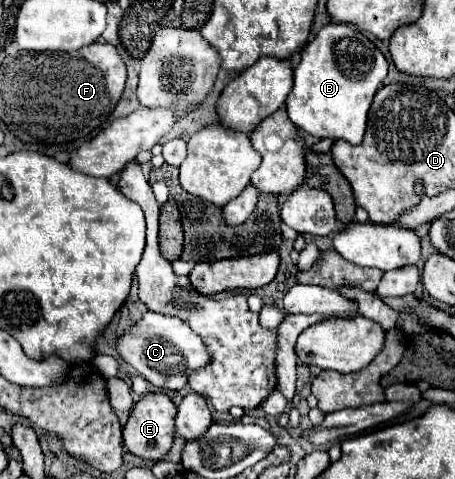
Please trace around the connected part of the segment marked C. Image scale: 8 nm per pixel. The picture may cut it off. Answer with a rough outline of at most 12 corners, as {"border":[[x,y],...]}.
{"border":[[147,312],[117,352],[153,386],[181,390],[209,364],[201,336]]}

